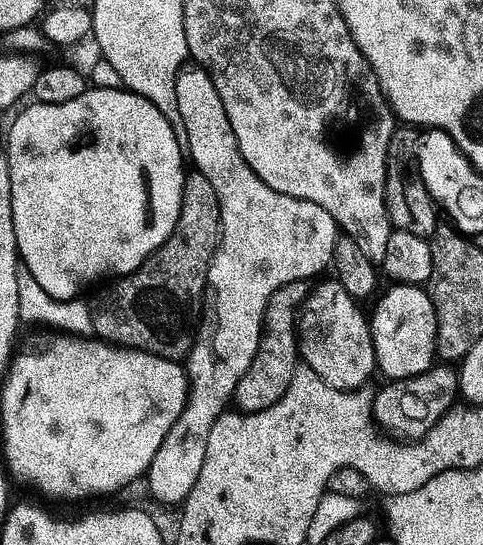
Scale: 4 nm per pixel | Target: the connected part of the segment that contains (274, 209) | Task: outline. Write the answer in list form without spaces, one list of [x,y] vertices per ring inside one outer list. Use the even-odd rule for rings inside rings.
[[[197,65],[187,66],[176,81],[176,101],[178,112],[184,121],[185,146],[188,148],[189,158],[194,158],[193,166],[208,181],[212,181],[212,189],[216,189],[216,197],[220,197],[220,213],[222,214],[222,238],[218,244],[218,252],[214,254],[214,263],[217,267],[230,267],[230,253],[288,253],[284,257],[286,273],[284,281],[291,279],[294,283],[314,281],[319,278],[322,270],[329,268],[334,261],[334,251],[337,249],[337,241],[340,236],[338,223],[320,205],[300,201],[296,197],[288,197],[284,193],[276,193],[244,161],[244,157],[238,148],[236,137],[232,133],[232,127],[224,113],[224,103],[220,101],[220,95],[216,93],[216,87],[212,85],[210,75]]]

